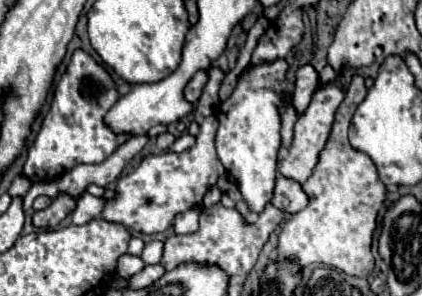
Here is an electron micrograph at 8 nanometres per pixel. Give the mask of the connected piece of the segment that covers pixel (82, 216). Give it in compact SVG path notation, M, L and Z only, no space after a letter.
M84 193L82 199L77 201L76 211L72 215L72 223L74 225L84 225L84 223L100 217L104 205L106 205L106 201L102 197L94 197L90 193Z

